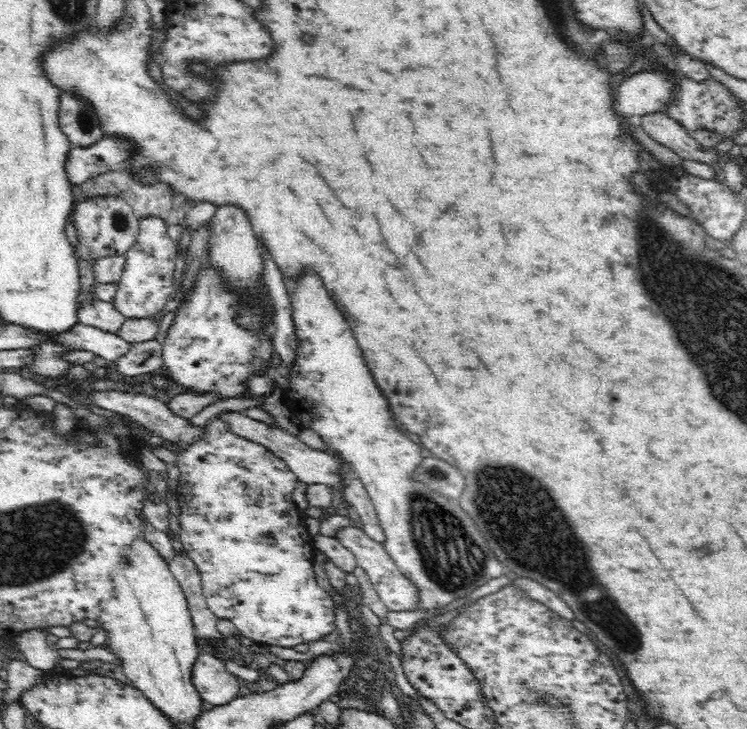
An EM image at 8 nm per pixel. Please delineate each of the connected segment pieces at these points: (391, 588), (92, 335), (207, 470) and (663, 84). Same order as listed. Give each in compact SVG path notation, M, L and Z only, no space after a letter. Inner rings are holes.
M352 526L338 529L335 538L347 547L348 550L351 550L351 553L356 557L357 564L368 574L372 586L389 611L404 612L417 610L417 604L419 603L418 589L409 577L404 576L400 572L396 563L388 555L388 551L384 548L383 543L372 540L362 529Z
M76 323L60 336L60 341L72 350L93 352L96 357L112 364L130 350L131 344L117 333L104 332L94 326Z
M208 422L206 426L206 440L182 450L180 456L177 456L177 466L180 466L180 480L176 488L176 500L180 504L180 542L184 544L186 555L195 562L195 568L199 572L200 585L202 585L202 594L206 599L208 608L219 618L230 620L241 635L241 640L250 643L260 644L263 647L282 646L284 648L293 648L299 644L309 644L309 642L318 642L324 636L336 630L334 623L334 602L328 592L324 591L316 581L316 570L312 569L315 561L315 547L306 529L304 518L296 510L296 504L292 501L292 493L296 488L297 476L290 470L290 467L273 452L270 452L264 444L248 441L244 437L238 437L230 429L230 424L224 422Z
M634 72L616 90L616 110L620 115L644 116L662 113L664 102L674 96L674 79L666 72Z

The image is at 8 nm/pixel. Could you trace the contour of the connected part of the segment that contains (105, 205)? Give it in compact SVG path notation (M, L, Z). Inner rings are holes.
M92 196L79 202L73 211L71 221L75 223L78 245L75 256L80 262L96 261L104 256L126 255L126 252L136 244L140 218L130 205L118 196Z

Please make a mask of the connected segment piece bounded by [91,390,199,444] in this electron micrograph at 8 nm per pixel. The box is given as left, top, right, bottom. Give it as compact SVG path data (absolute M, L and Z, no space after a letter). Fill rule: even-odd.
M104 390L104 392L93 392L91 401L104 410L111 410L120 415L128 417L131 421L142 425L154 432L157 436L175 444L194 444L199 440L199 427L190 424L186 418L175 415L165 404L165 400L157 397L150 391L135 390L133 392L121 392L120 390Z

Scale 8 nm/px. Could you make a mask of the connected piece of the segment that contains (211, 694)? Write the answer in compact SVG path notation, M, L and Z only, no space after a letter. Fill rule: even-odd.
M201 652L194 662L192 682L202 700L222 706L240 696L238 677L226 669L222 660Z

